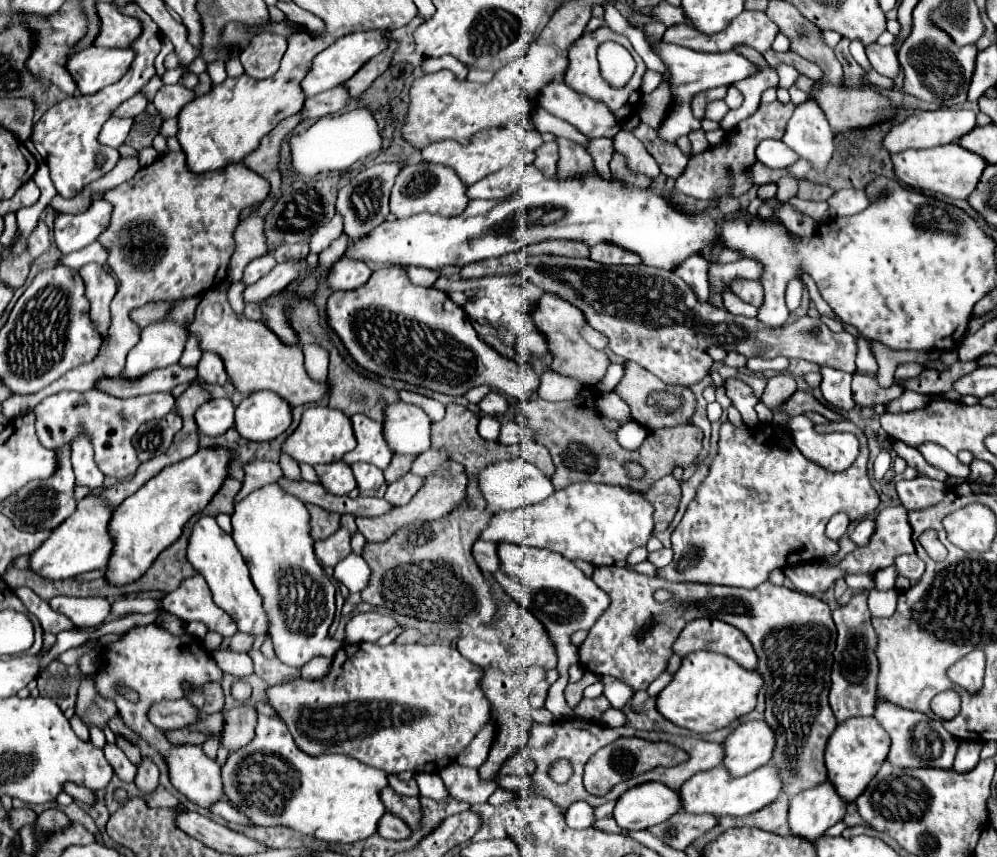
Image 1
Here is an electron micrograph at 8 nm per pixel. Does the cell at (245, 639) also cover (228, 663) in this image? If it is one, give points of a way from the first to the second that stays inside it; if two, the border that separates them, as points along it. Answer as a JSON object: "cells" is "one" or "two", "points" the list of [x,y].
{"cells":"two","points":[[215,651],[222,651],[228,649],[233,650],[234,652],[247,652]]}

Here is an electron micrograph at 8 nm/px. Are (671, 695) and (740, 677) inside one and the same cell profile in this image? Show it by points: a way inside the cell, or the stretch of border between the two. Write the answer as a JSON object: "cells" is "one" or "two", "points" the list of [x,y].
{"cells":"one","points":[[705,684]]}

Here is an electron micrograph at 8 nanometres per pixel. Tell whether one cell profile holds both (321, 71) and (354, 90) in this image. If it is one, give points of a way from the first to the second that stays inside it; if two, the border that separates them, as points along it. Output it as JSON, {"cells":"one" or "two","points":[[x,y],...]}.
{"cells":"two","points":[[343,85],[368,60],[379,56],[387,49]]}

